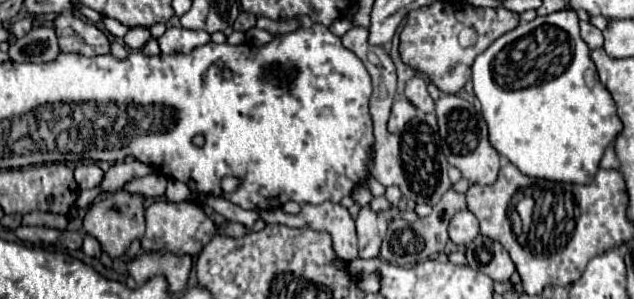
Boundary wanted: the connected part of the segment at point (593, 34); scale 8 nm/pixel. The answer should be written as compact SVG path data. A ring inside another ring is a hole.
M580 21L580 35L585 39L585 42L589 45L589 49L591 49L591 51L593 51L593 49L603 47L603 33L601 29L597 29L595 25L591 25L591 23L585 21Z

